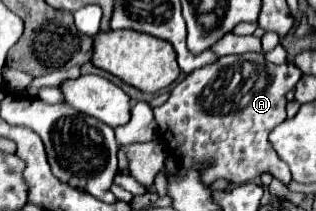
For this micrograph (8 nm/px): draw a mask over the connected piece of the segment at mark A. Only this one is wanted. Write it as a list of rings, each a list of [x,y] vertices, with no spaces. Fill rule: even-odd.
[[[263,52],[221,56],[213,64],[193,70],[179,84],[179,96],[171,96],[171,100],[155,107],[153,114],[161,138],[181,162],[181,168],[207,164],[201,168],[201,182],[211,184],[217,178],[227,178],[233,184],[243,184],[269,172],[289,184],[289,166],[269,146],[269,134],[287,118],[285,96],[297,82],[297,66],[291,62],[273,64]]]

